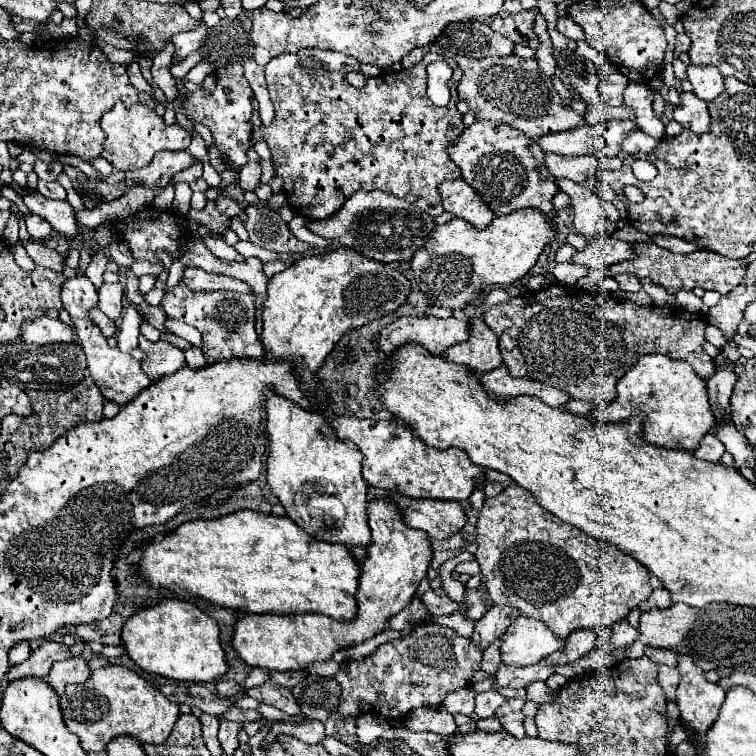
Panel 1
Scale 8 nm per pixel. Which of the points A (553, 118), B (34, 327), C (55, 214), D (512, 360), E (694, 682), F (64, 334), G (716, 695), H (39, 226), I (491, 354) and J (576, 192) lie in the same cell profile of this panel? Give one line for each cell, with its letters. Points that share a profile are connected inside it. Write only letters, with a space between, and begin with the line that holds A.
A
B F
C
D
E G
H
I
J

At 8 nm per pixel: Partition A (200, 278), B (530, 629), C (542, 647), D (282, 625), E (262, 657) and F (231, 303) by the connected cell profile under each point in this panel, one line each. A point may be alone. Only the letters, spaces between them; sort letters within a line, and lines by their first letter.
A
B C
D E
F

